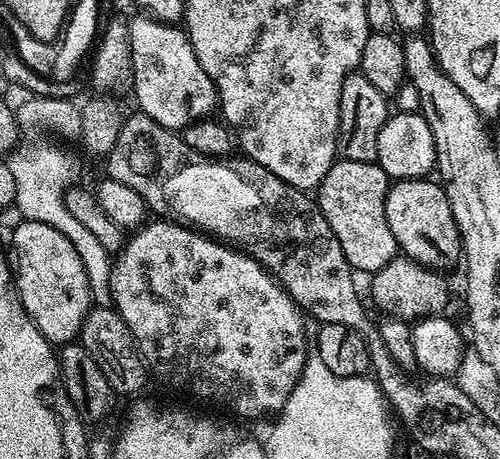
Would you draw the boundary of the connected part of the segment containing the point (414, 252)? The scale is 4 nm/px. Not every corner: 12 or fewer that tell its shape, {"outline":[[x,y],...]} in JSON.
{"outline":[[431,177],[389,185],[386,224],[403,257],[461,261],[450,200]]}

